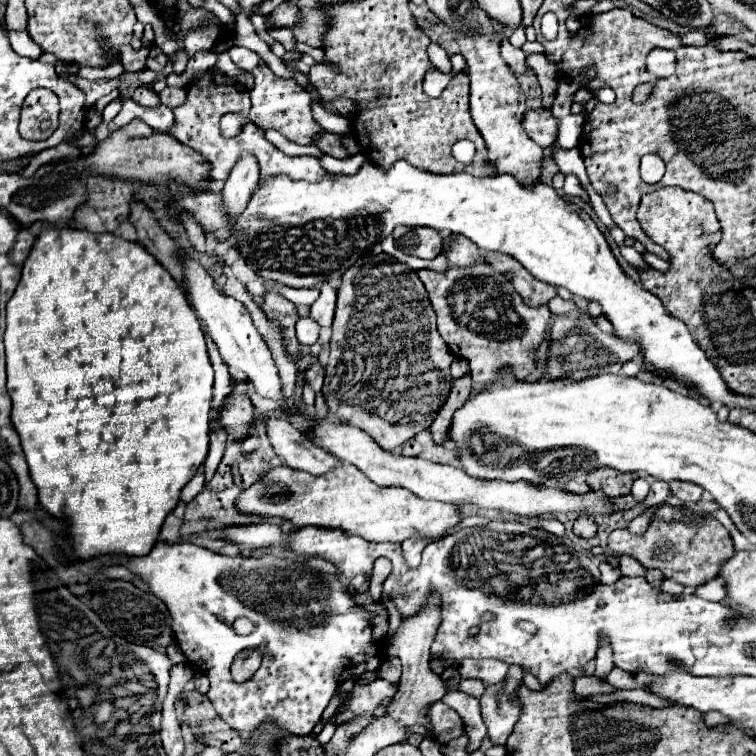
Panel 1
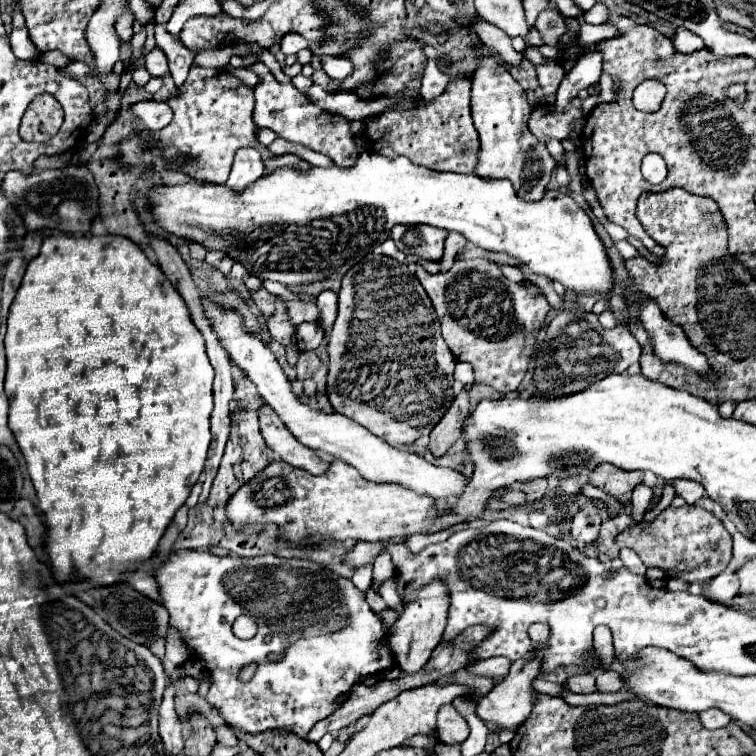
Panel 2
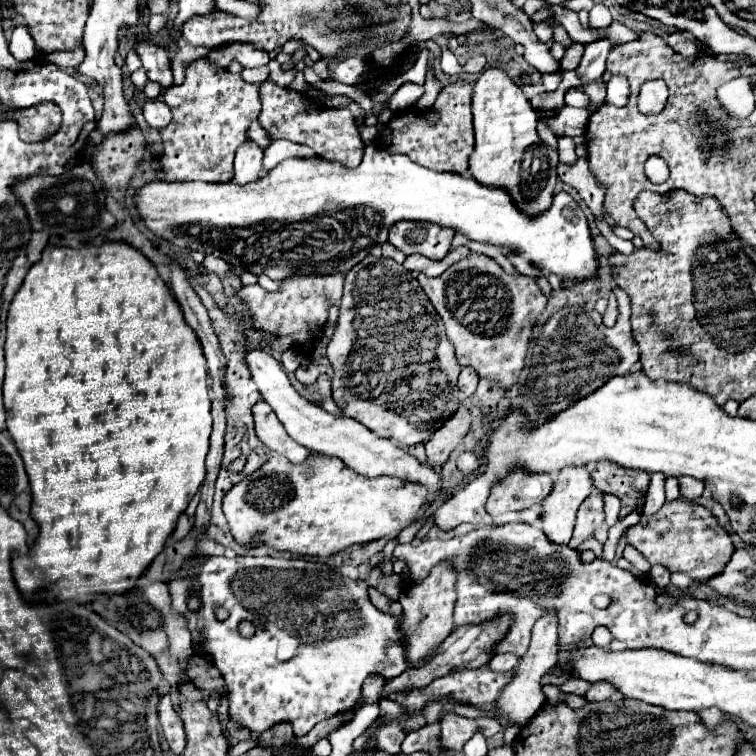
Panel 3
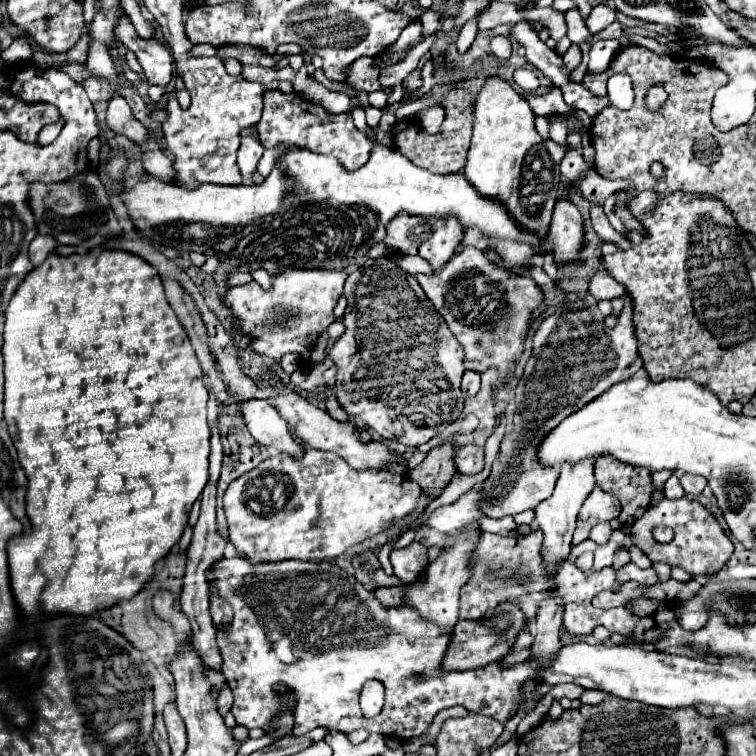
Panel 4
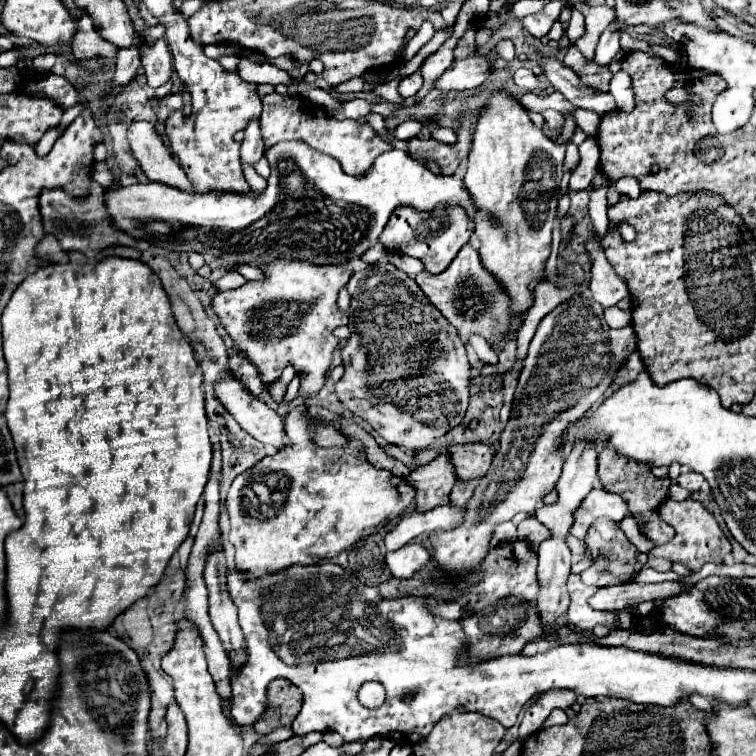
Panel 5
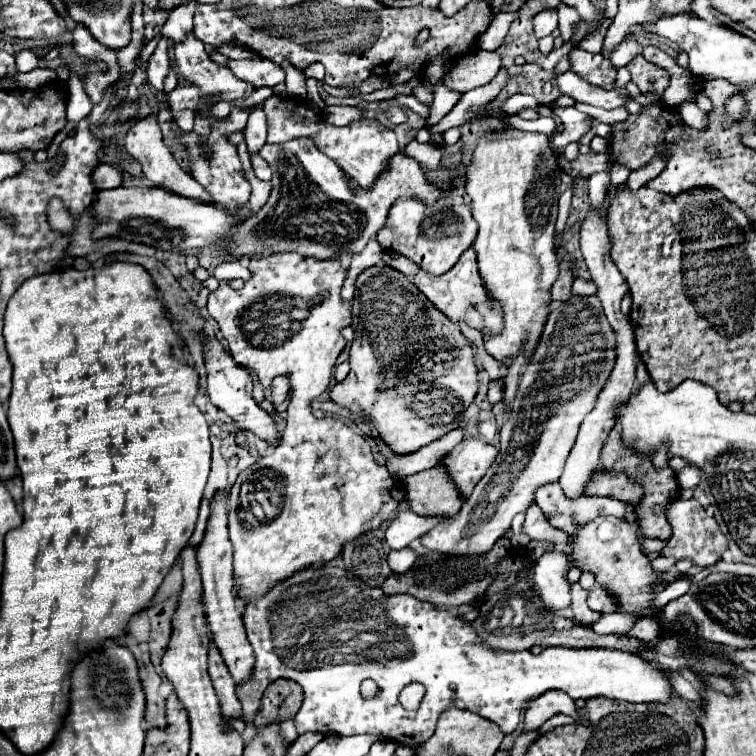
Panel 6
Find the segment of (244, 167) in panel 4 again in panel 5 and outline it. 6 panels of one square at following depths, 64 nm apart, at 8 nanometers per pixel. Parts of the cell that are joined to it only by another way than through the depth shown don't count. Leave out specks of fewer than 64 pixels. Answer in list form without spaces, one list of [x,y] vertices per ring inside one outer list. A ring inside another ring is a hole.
[[[256,120],[246,126],[246,136],[240,148],[240,162],[254,166],[262,156],[264,156],[264,142],[260,138],[260,124]]]

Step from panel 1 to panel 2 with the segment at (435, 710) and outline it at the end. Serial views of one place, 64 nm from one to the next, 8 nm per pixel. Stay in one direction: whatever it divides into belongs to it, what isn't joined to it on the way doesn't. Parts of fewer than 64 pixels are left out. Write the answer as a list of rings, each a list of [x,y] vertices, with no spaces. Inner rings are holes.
[[[444,704],[438,710],[436,722],[436,738],[444,744],[462,744],[468,738],[468,724],[466,720],[454,710],[452,704]]]

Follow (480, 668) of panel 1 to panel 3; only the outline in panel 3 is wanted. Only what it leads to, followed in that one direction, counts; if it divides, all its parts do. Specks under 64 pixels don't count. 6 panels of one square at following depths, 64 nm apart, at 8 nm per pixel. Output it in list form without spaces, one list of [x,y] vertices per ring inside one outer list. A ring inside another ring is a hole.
[[[496,654],[490,658],[490,662],[486,664],[492,672],[510,672],[518,662],[518,656],[514,654]]]

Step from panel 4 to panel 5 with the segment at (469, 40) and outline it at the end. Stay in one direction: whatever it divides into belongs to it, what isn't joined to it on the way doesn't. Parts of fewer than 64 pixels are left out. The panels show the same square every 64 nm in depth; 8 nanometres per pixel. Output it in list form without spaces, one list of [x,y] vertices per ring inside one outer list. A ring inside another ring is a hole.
[[[469,27],[460,40],[458,40],[457,45],[454,48],[454,58],[462,59],[474,52],[477,48],[475,38],[476,29],[474,27]]]

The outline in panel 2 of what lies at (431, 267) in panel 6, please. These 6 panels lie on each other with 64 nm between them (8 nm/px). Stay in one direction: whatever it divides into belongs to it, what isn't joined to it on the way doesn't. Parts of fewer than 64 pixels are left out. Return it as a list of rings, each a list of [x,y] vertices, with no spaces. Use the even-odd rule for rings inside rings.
[[[394,226],[390,238],[404,254],[420,256],[424,260],[440,260],[448,232],[432,226]]]

